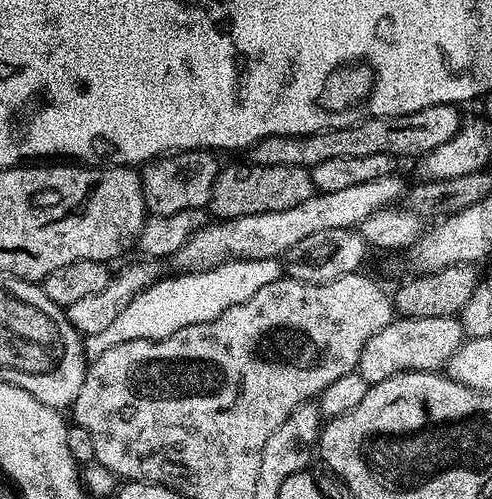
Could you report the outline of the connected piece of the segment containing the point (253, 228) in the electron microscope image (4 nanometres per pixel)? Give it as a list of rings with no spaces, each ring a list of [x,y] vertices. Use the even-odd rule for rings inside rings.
[[[393,172],[383,175],[380,179],[371,179],[369,183],[348,187],[344,191],[315,192],[314,196],[299,206],[290,207],[283,212],[262,212],[260,215],[219,220],[195,231],[175,256],[174,263],[177,263],[176,267],[179,270],[198,272],[210,270],[226,261],[282,257],[289,249],[310,235],[320,235],[324,231],[337,229],[354,229],[361,226],[362,221],[368,219],[368,215],[401,202],[408,189],[408,182],[398,176],[397,172]]]

